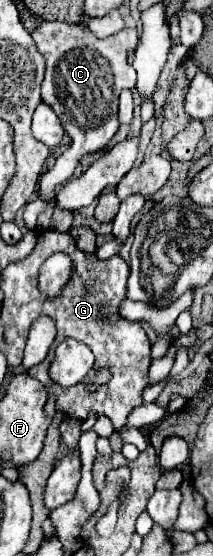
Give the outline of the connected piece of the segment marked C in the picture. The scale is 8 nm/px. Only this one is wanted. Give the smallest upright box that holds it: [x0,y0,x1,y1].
[33,22,137,230]

